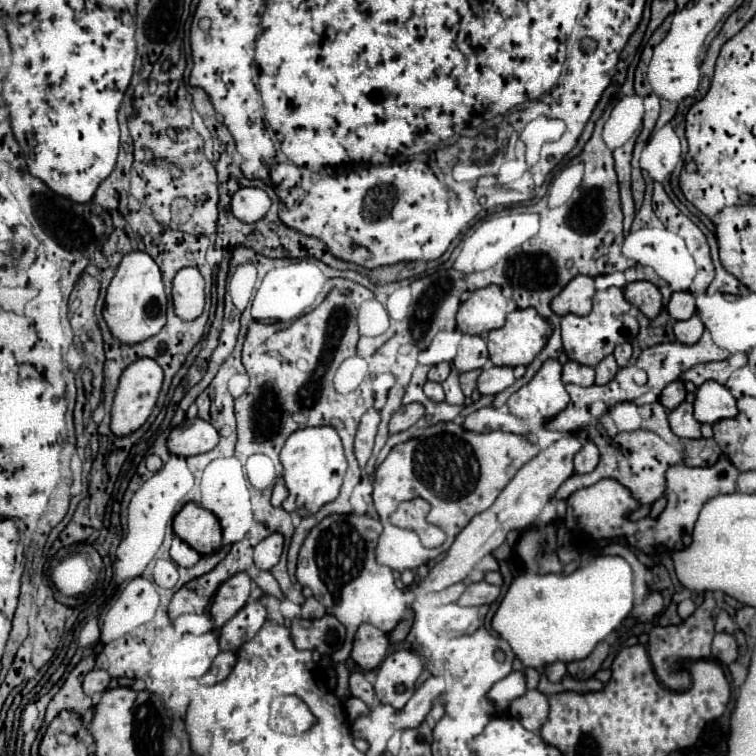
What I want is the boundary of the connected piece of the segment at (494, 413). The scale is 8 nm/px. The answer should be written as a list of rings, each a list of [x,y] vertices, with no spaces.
[[[483,407],[479,411],[473,411],[465,417],[463,423],[465,429],[475,431],[475,433],[485,433],[485,431],[507,431],[507,433],[525,433],[527,427],[517,421],[511,413],[501,413],[495,407]]]

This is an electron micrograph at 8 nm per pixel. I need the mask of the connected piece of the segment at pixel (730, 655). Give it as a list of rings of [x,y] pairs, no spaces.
[[[715,633],[713,637],[713,645],[711,645],[711,653],[713,659],[729,665],[737,659],[737,643],[735,637],[729,633]]]

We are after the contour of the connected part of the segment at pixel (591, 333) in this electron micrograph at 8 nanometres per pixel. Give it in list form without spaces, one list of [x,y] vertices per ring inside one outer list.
[[[609,287],[597,291],[593,297],[593,309],[589,315],[563,315],[561,317],[561,333],[563,333],[563,347],[571,361],[595,367],[601,359],[613,353],[613,349],[621,343],[631,341],[639,333],[639,323],[631,315],[631,303],[625,299],[623,289]]]

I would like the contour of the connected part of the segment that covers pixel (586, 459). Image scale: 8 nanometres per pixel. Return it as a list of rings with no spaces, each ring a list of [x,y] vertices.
[[[587,441],[575,455],[575,473],[591,473],[599,463],[599,449]]]

